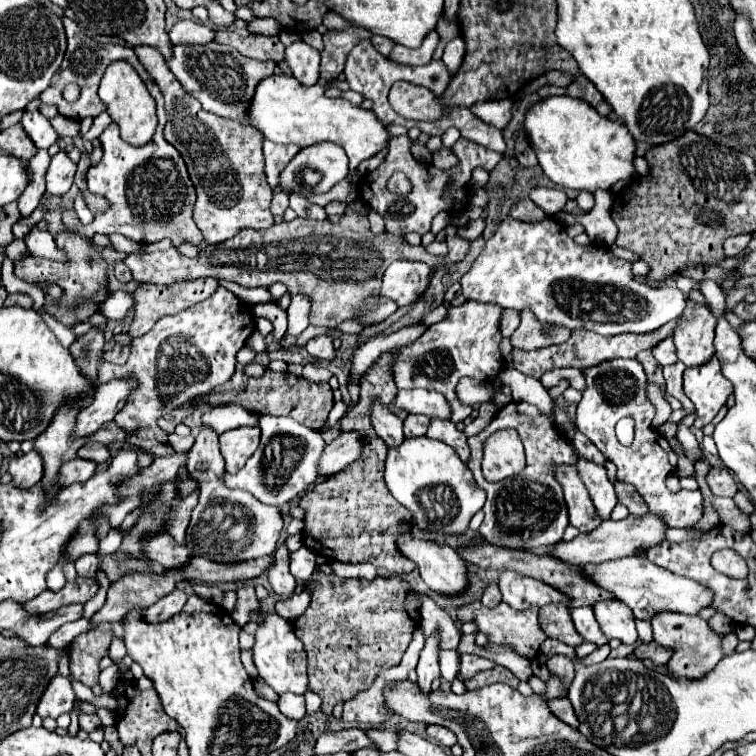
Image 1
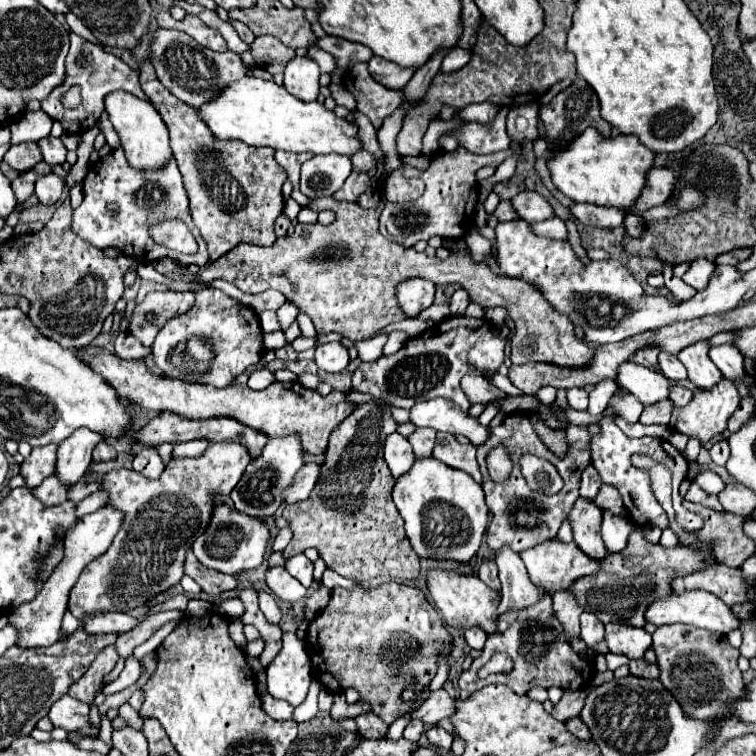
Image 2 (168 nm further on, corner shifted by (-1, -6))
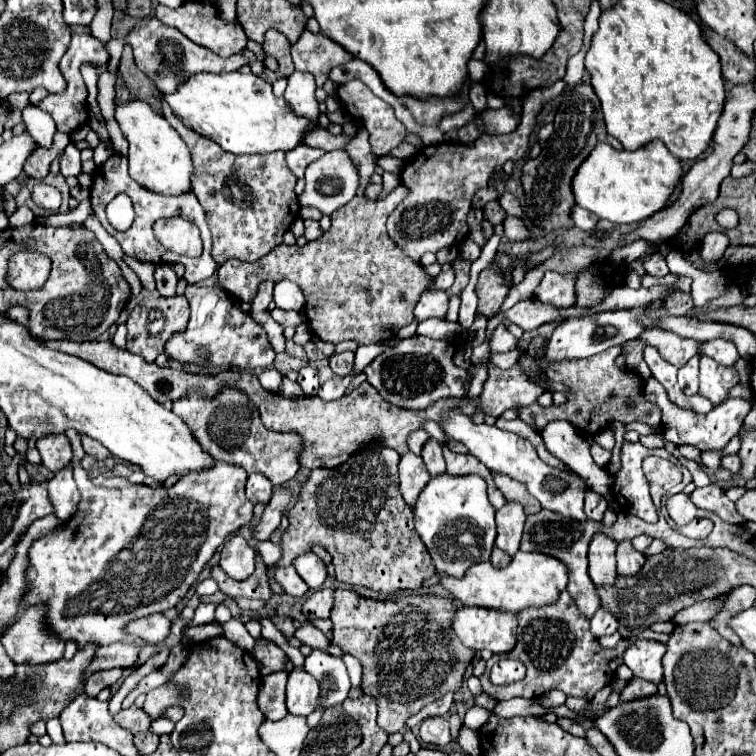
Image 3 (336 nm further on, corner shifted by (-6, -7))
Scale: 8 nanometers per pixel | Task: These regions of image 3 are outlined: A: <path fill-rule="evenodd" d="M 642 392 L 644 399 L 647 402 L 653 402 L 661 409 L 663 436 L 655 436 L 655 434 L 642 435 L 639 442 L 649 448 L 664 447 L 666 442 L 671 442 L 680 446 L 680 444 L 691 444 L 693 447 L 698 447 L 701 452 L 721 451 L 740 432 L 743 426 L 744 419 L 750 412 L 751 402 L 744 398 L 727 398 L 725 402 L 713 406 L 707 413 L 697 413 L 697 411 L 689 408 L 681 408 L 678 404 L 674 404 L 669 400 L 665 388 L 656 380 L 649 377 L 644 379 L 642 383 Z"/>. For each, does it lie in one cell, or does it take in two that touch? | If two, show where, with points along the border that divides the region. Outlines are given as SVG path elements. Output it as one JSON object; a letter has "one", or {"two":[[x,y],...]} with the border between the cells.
{"A":"one"}

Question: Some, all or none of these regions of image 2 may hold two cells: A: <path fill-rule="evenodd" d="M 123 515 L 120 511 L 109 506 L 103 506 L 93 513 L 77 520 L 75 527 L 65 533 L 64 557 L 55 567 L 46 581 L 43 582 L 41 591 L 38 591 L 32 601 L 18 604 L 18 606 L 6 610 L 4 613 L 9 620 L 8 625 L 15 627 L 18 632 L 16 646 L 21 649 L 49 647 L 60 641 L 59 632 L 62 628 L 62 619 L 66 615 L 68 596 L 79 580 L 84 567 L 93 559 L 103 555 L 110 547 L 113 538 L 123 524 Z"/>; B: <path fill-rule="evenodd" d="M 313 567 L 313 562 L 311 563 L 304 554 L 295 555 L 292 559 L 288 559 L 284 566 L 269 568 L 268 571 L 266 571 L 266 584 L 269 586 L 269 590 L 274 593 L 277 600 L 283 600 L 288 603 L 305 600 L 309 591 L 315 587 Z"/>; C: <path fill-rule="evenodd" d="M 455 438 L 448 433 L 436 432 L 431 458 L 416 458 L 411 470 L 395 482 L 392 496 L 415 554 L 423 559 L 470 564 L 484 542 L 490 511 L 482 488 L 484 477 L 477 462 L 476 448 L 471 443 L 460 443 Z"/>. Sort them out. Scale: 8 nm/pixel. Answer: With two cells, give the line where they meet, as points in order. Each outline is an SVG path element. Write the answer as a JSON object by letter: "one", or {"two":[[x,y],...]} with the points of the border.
{"A":"one","B":{"two":[[284,566],[301,585],[310,589]]},"C":{"two":[[432,456],[449,466],[467,472],[481,484]]}}

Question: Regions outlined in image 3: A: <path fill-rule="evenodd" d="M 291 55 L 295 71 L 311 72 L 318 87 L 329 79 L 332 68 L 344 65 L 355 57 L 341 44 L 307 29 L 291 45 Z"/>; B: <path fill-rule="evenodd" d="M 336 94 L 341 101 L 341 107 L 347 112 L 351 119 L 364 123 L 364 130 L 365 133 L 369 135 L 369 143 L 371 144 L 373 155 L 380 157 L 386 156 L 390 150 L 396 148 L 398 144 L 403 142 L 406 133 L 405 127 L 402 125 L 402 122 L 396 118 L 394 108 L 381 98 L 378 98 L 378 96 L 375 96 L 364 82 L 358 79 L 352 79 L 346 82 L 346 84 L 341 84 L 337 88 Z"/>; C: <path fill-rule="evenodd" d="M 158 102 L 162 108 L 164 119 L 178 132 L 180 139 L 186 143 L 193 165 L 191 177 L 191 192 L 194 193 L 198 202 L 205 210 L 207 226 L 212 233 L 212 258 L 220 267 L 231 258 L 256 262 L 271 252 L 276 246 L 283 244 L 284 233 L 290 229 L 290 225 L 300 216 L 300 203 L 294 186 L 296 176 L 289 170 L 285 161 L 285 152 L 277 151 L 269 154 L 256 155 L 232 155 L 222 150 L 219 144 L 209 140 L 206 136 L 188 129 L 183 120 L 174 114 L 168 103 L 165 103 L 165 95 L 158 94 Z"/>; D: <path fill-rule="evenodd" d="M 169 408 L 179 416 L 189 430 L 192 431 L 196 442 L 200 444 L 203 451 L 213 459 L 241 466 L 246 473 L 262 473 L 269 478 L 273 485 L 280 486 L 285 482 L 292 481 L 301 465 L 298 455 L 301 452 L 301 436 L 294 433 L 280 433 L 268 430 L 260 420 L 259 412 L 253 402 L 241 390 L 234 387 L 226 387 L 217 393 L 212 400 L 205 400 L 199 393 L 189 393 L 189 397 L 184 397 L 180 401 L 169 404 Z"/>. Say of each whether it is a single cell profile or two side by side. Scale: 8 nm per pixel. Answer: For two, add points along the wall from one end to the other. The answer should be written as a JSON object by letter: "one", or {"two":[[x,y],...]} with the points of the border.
{"A":"one","B":"one","C":"one","D":"one"}

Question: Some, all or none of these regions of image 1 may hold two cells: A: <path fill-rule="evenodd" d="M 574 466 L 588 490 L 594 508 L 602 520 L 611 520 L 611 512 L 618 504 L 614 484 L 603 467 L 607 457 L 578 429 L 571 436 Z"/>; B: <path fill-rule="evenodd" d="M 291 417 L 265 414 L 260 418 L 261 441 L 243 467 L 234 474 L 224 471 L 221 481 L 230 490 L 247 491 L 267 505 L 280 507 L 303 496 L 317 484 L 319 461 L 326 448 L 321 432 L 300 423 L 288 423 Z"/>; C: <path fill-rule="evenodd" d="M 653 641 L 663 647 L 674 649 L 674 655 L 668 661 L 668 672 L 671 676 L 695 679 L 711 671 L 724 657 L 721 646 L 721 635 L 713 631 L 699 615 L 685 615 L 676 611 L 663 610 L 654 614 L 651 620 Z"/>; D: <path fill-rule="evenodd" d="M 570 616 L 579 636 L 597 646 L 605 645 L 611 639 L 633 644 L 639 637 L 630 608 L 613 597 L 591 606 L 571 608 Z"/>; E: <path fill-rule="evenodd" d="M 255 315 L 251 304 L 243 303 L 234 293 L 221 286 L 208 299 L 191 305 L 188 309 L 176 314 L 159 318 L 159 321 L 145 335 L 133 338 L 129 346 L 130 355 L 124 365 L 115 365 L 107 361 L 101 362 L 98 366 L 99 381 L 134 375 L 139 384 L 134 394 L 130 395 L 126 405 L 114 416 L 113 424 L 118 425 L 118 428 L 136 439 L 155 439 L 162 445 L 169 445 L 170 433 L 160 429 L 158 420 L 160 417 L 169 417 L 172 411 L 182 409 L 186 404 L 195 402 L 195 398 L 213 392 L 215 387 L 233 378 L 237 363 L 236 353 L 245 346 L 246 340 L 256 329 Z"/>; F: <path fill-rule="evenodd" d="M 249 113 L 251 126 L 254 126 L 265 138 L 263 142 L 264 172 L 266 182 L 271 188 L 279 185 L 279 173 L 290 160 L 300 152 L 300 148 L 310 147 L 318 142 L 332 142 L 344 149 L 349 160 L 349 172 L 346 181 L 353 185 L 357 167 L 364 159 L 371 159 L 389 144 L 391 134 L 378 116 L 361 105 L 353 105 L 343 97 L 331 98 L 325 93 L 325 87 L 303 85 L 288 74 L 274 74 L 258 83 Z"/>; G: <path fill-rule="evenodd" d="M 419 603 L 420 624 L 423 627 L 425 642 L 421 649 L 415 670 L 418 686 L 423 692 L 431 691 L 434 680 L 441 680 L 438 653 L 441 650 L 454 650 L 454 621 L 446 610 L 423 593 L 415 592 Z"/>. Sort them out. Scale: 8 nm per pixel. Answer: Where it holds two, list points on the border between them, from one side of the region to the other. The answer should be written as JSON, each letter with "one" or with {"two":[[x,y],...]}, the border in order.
{"A":{"two":[[572,448],[574,447],[583,456],[602,465]]},"B":"one","C":"one","D":{"two":[[591,606],[591,611],[599,629],[609,639]]},"E":"one","F":{"two":[[265,138],[273,142],[293,143],[301,147]]},"G":{"two":[[425,636],[437,629],[440,635],[438,644],[441,649]]}}

